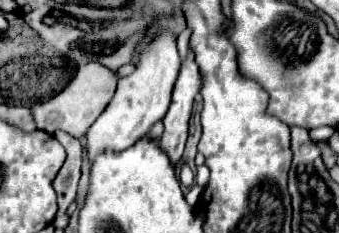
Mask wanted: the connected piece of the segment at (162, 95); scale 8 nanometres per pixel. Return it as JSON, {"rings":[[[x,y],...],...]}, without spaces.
{"rings":[[[165,33],[157,37],[153,43],[147,45],[147,49],[139,55],[137,69],[123,77],[117,85],[117,93],[111,99],[109,107],[103,111],[103,115],[91,125],[87,131],[87,157],[93,163],[97,155],[103,155],[105,151],[123,151],[143,139],[153,123],[161,121],[169,109],[171,103],[171,91],[175,85],[175,79],[179,75],[181,59],[175,45],[175,35]]]}

